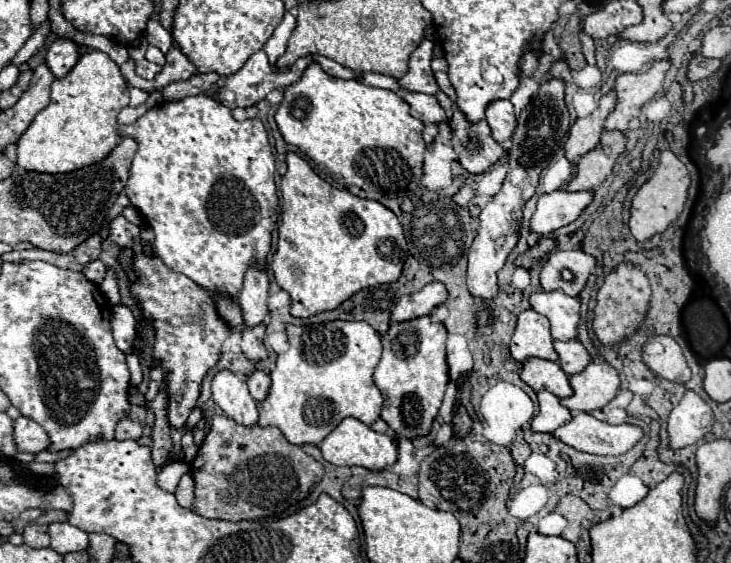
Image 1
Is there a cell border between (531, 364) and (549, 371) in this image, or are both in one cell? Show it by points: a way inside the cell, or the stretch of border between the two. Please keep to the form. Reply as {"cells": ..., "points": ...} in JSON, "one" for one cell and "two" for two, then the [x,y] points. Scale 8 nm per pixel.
{"cells":"one","points":[[540,365]]}

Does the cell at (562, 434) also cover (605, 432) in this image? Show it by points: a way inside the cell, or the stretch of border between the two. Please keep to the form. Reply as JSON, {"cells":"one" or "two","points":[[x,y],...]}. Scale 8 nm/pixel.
{"cells":"one","points":[[584,425]]}

